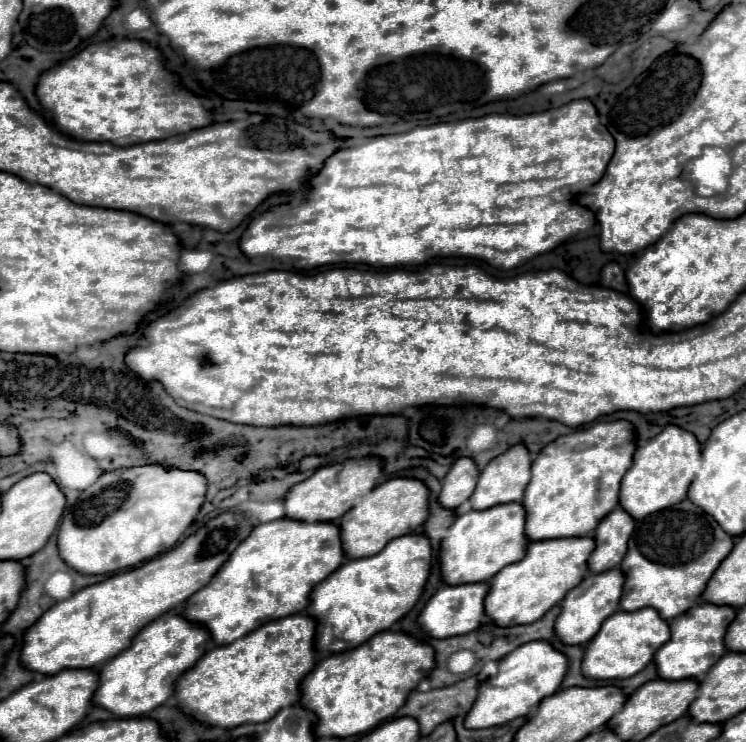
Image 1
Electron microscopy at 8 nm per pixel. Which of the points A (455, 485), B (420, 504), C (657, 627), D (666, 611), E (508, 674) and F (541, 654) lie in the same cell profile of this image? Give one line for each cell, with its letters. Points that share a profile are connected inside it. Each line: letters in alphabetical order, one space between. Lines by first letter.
A
B
C
D
E F

